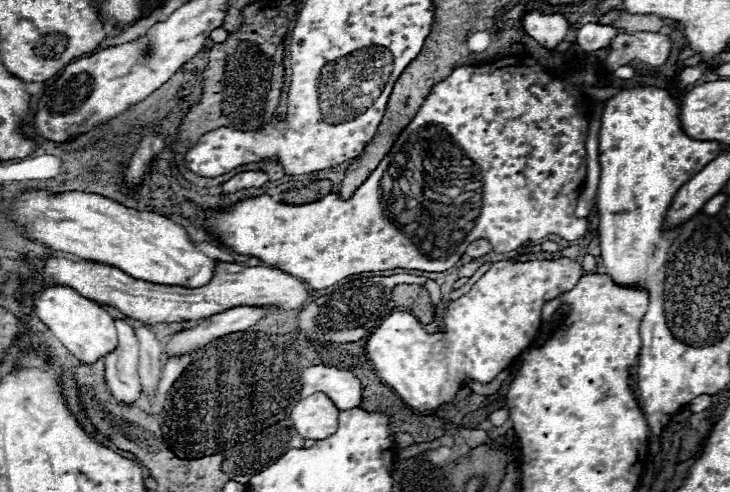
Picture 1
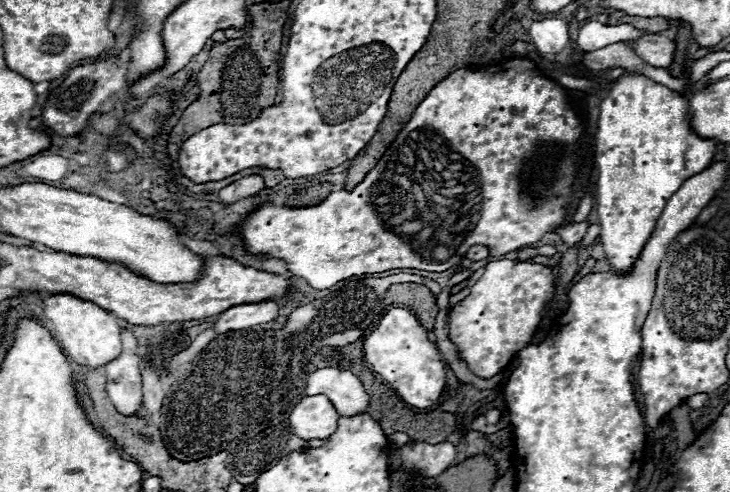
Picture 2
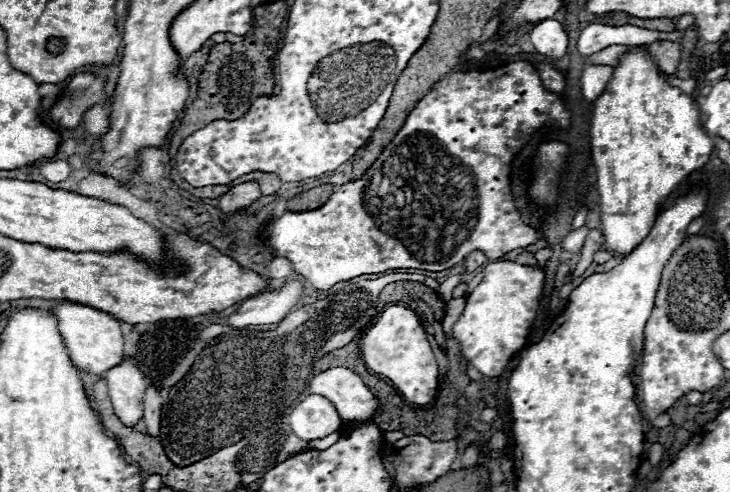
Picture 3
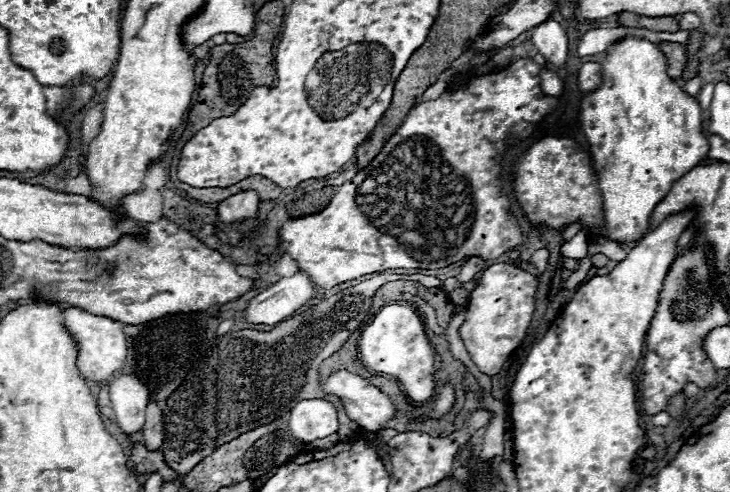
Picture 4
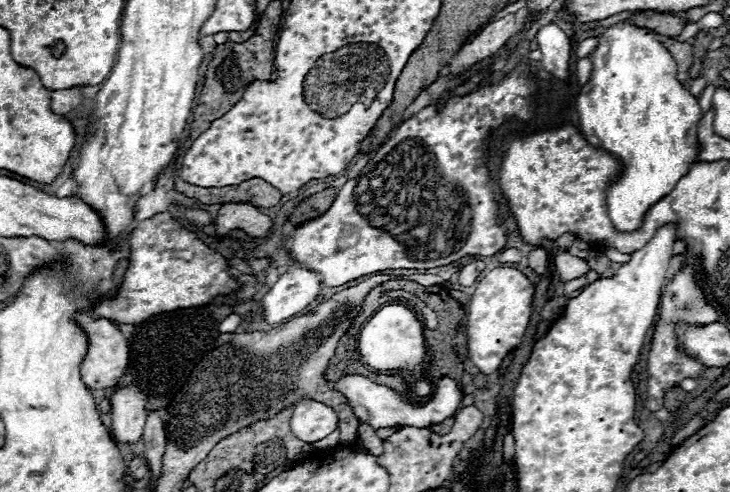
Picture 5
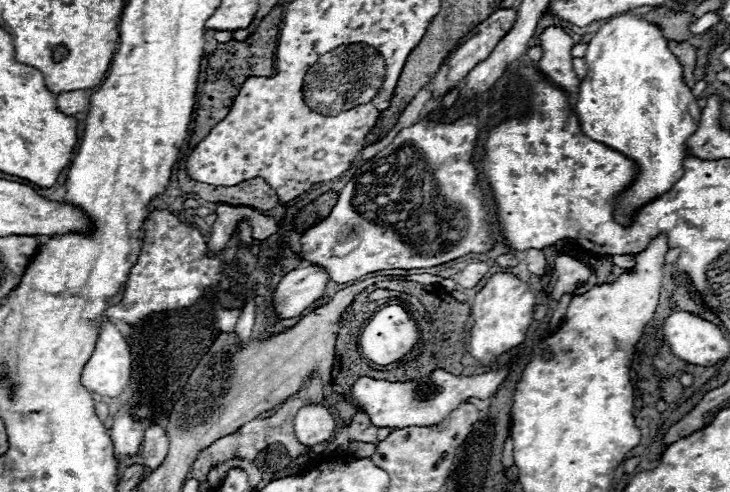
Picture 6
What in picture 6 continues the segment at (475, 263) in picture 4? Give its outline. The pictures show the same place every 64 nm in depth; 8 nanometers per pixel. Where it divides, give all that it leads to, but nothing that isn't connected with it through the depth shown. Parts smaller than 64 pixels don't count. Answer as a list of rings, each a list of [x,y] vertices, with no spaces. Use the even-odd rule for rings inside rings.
[[[476,262],[476,264],[468,264],[456,278],[456,282],[462,286],[462,288],[474,288],[488,272],[488,266],[484,262]]]

